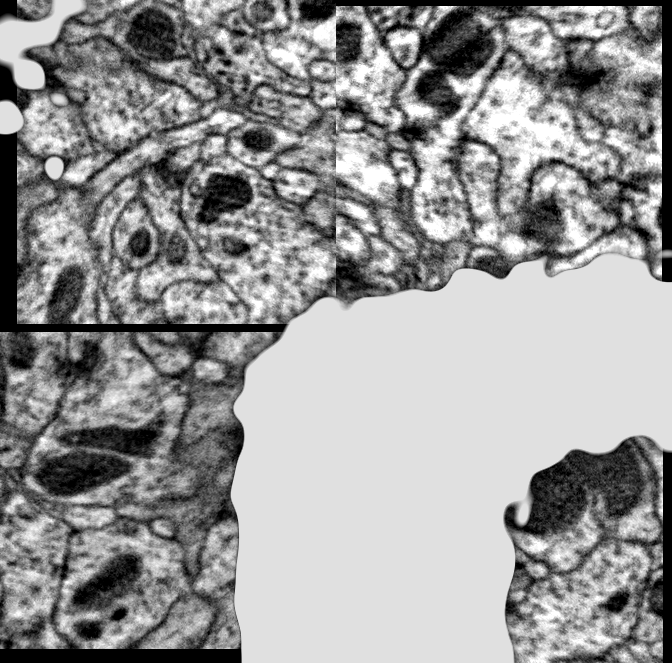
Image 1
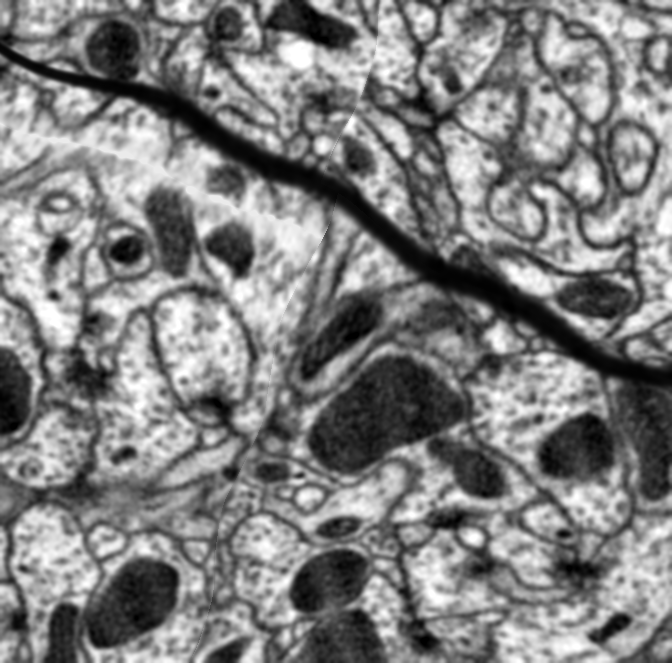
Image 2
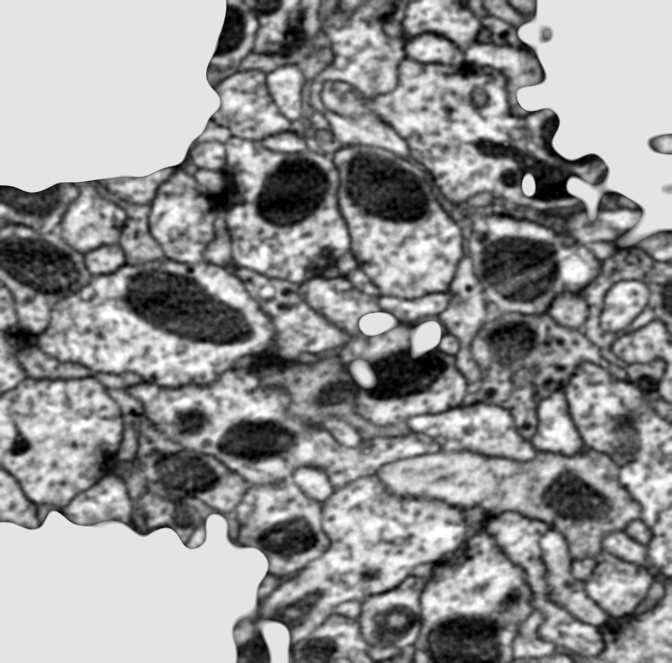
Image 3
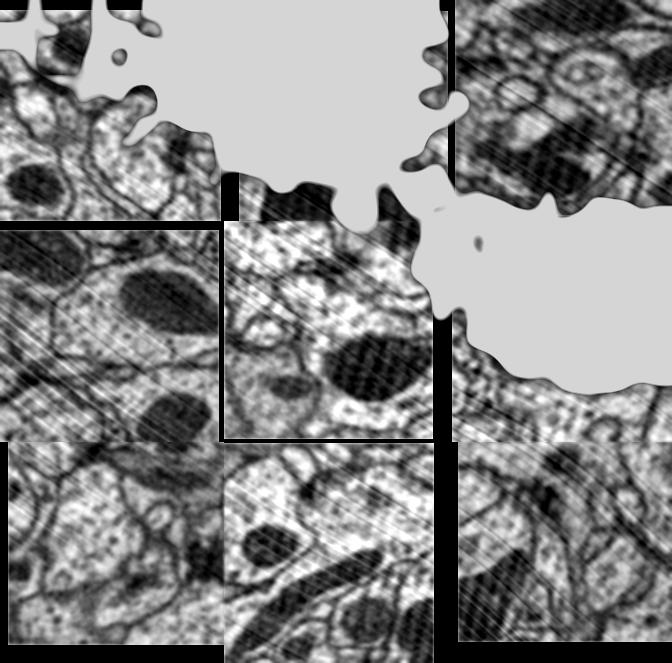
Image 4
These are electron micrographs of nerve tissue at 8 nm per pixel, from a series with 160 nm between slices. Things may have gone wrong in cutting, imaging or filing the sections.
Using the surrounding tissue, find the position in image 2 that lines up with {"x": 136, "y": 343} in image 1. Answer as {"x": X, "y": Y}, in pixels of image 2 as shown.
{"x": 163, "y": 370}

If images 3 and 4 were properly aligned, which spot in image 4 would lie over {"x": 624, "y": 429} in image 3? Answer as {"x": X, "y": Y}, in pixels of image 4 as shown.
{"x": 628, "y": 412}

